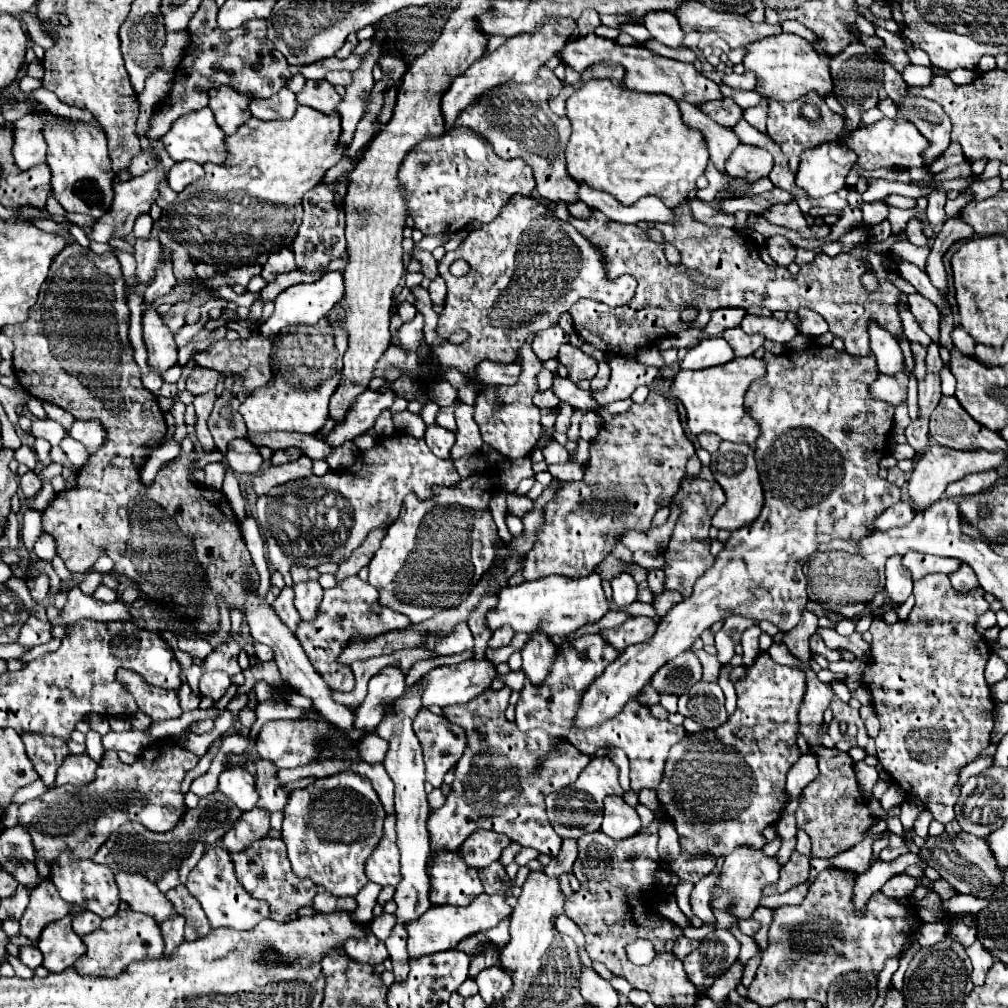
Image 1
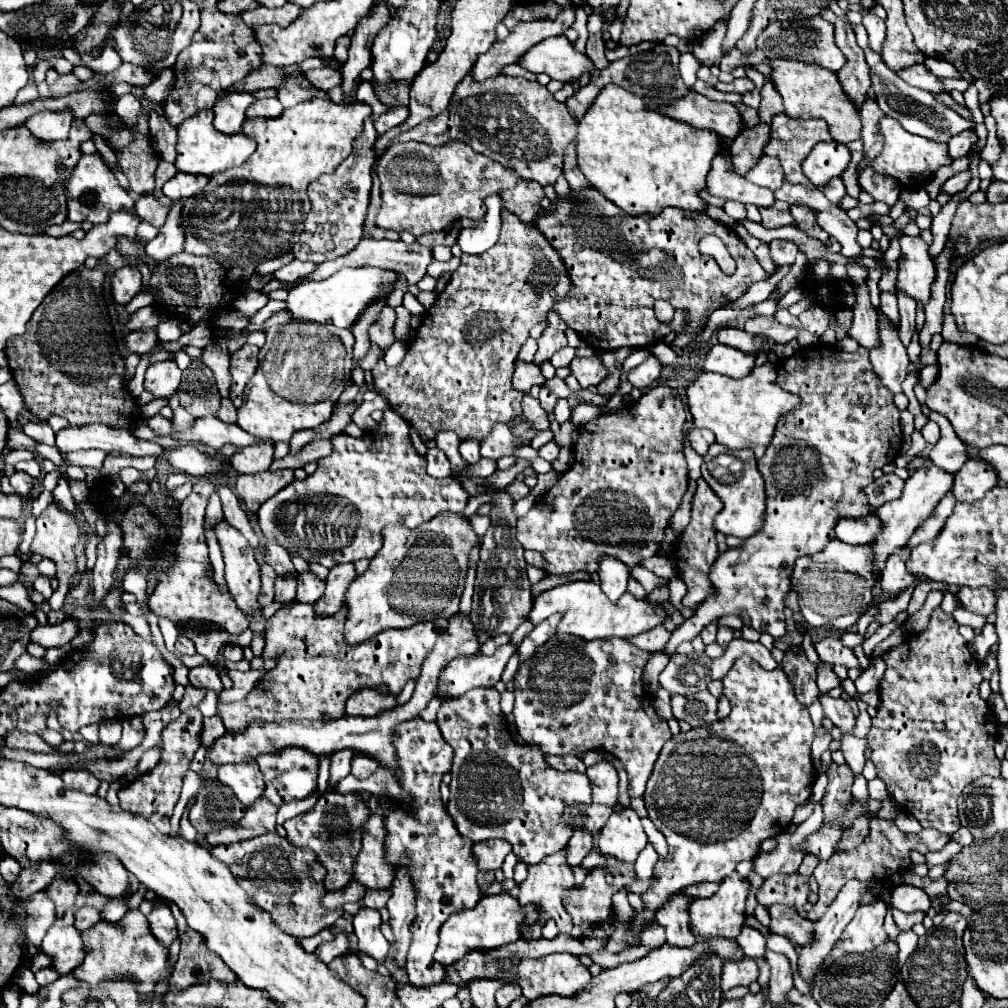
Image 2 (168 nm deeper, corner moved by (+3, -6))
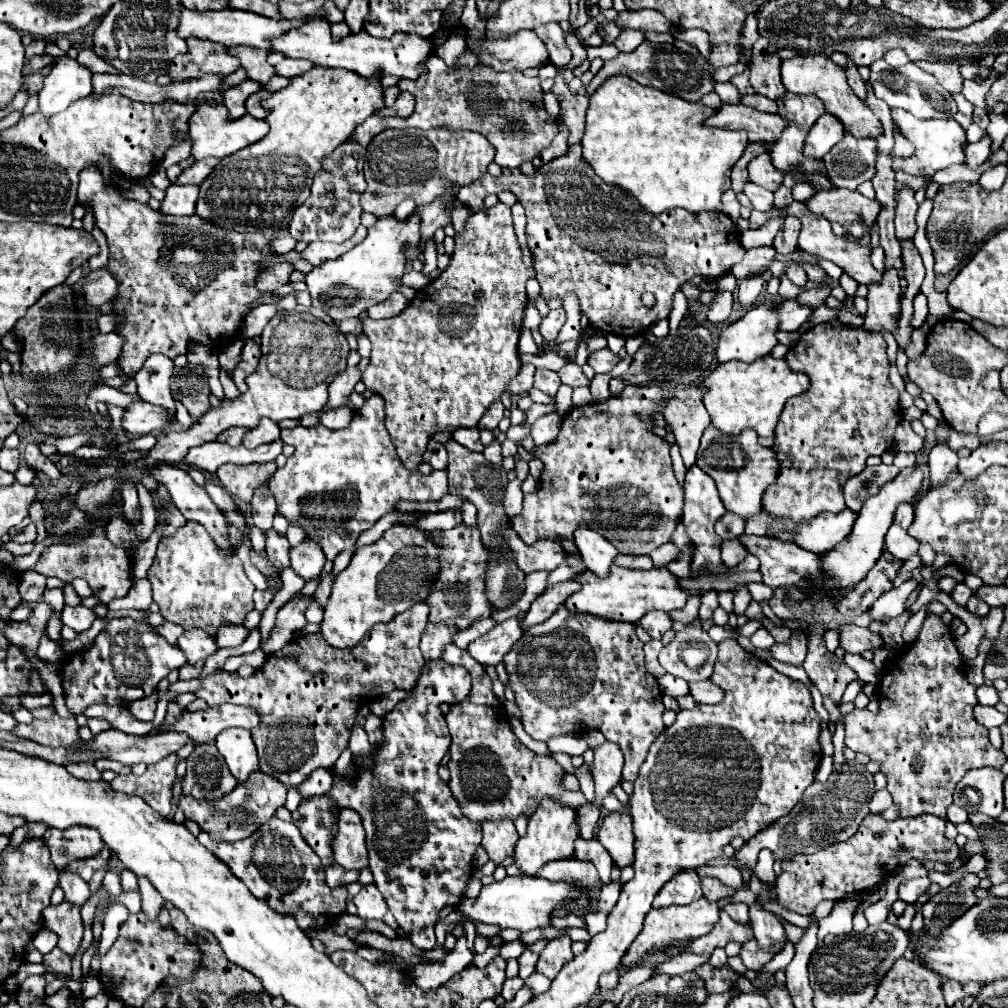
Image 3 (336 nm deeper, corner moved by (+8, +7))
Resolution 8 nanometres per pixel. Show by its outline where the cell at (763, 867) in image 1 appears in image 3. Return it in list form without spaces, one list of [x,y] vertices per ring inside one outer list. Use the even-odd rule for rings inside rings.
[[[702,896],[700,900],[686,904],[686,906],[674,906],[674,908],[660,908],[660,910],[650,910],[646,920],[644,920],[644,928],[642,932],[636,936],[636,940],[632,942],[632,946],[628,948],[626,956],[622,958],[622,964],[630,964],[630,960],[638,960],[638,956],[642,956],[642,952],[650,952],[650,950],[662,950],[664,946],[670,944],[670,940],[682,940],[682,938],[694,938],[694,936],[704,936],[710,932],[710,928],[714,924],[718,924],[720,920],[720,906],[718,902],[710,902],[706,896]]]

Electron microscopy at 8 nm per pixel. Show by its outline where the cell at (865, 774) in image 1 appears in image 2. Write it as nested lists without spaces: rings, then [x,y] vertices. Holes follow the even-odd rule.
[[[853,735],[841,737],[841,751],[853,773],[861,773],[865,767],[865,755],[863,755],[865,747],[867,747],[867,739],[857,739]]]

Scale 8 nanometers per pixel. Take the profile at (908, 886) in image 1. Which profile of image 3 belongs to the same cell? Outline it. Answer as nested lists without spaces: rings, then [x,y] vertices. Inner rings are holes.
[[[912,878],[912,880],[906,880],[900,884],[898,888],[898,898],[908,902],[908,904],[914,904],[930,886],[930,878]]]

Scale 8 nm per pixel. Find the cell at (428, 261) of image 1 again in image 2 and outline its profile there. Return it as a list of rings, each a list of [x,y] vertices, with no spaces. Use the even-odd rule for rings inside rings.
[[[363,237],[361,243],[359,243],[359,247],[355,247],[355,249],[349,251],[347,255],[317,265],[317,271],[311,275],[311,279],[331,277],[333,273],[337,273],[337,271],[343,269],[343,267],[365,267],[365,265],[371,265],[371,267],[379,267],[379,269],[397,271],[397,273],[405,275],[405,279],[407,279],[409,285],[417,285],[417,283],[425,277],[425,271],[427,271],[427,265],[431,263],[431,259],[433,259],[433,257],[431,257],[431,247],[423,247],[423,245],[419,245],[419,243],[405,245],[403,241],[387,241],[387,239],[373,241],[373,239],[369,239],[369,237]]]

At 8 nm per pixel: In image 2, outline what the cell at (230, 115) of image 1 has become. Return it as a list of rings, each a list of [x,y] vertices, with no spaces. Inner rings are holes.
[[[225,93],[217,105],[213,107],[215,111],[215,119],[213,125],[217,131],[221,133],[239,133],[243,123],[245,123],[245,109],[255,101],[255,97],[251,93]]]

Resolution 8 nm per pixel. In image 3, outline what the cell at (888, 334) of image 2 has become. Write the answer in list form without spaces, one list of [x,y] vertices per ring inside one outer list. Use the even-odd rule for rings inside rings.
[[[892,268],[884,272],[882,284],[868,286],[868,312],[864,318],[864,328],[868,332],[890,332],[896,334],[900,322],[900,278]]]

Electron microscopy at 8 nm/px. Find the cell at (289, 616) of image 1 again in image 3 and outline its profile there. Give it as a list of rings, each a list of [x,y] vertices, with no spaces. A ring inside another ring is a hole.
[[[276,530],[266,534],[266,552],[270,564],[274,564],[276,570],[284,570],[290,566],[290,544]]]

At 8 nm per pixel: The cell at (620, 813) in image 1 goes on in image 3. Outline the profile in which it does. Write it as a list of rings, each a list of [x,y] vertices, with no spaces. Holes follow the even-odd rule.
[[[610,812],[598,828],[598,842],[606,848],[612,860],[622,868],[634,862],[634,832],[626,812]]]

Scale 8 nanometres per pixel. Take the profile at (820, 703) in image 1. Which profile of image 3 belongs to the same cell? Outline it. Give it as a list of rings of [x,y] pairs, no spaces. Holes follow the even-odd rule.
[[[796,632],[796,634],[792,634],[792,638],[788,642],[774,644],[770,650],[776,660],[792,664],[792,666],[802,666],[804,658],[806,658],[806,644],[808,644],[806,634]]]

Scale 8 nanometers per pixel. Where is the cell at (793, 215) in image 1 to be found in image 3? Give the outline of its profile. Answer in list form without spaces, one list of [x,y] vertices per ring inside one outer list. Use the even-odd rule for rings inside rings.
[[[820,190],[810,200],[804,202],[808,210],[816,216],[826,218],[828,222],[838,222],[844,230],[856,238],[864,234],[858,218],[864,218],[866,224],[874,224],[880,212],[878,200],[868,200],[860,192],[852,190]]]

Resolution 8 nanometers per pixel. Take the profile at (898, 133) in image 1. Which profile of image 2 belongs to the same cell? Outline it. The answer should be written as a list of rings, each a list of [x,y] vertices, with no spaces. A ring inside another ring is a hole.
[[[883,117],[881,119],[881,133],[885,137],[885,147],[883,147],[881,155],[877,159],[873,159],[873,161],[865,161],[863,159],[861,169],[865,165],[871,165],[877,173],[895,177],[903,187],[923,187],[927,183],[927,179],[937,173],[939,167],[953,163],[953,159],[949,157],[949,151],[947,151],[947,143],[927,141],[923,137],[911,135],[891,117]]]

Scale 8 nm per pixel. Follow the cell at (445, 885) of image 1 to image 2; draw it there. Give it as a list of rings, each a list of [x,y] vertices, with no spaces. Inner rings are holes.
[[[413,717],[395,729],[395,755],[399,757],[401,777],[399,787],[411,797],[411,801],[393,803],[395,811],[385,817],[387,837],[385,855],[387,865],[407,869],[411,883],[415,885],[415,921],[411,923],[411,949],[407,953],[405,971],[409,981],[417,987],[441,983],[445,979],[445,967],[433,959],[435,945],[439,941],[439,927],[451,913],[473,909],[479,899],[477,865],[471,857],[473,841],[467,841],[457,829],[451,817],[445,813],[445,805],[439,795],[441,777],[451,769],[453,749],[443,741],[435,723],[425,723],[421,717]]]

